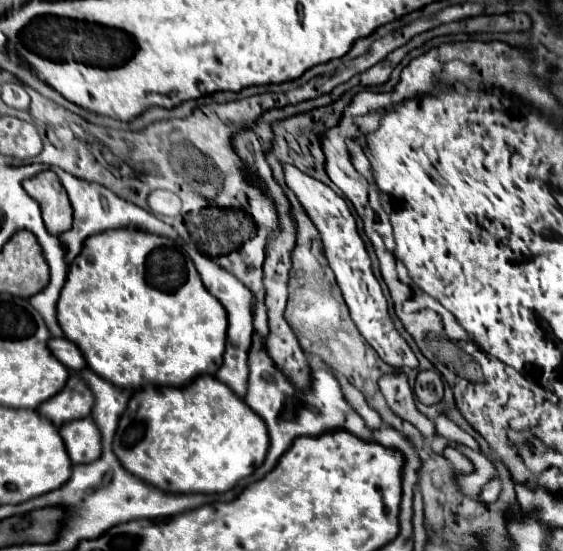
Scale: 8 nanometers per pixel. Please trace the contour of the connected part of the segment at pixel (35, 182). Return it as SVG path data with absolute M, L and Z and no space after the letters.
M51 169L41 171L31 179L25 179L23 189L39 203L49 233L61 235L63 231L71 229L73 209L59 177Z

